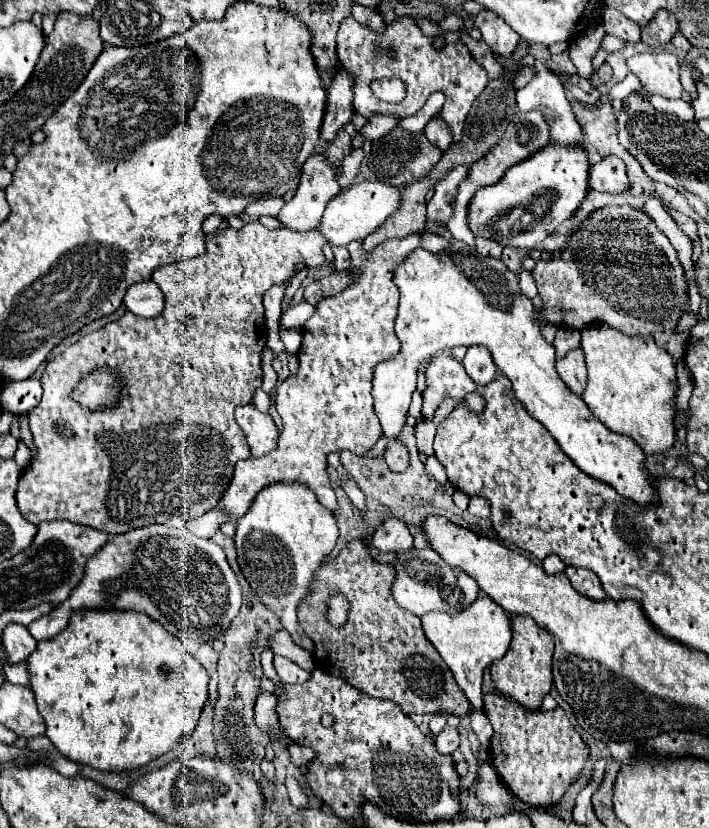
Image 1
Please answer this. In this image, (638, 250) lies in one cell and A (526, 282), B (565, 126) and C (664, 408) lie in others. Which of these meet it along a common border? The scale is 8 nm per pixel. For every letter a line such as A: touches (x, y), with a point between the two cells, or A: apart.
A: touches (534, 283)
B: apart
C: touches (617, 328)

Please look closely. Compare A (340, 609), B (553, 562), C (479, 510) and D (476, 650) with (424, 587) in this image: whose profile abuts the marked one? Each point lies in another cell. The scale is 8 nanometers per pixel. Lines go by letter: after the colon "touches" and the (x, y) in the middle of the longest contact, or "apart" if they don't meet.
A: apart
B: apart
C: apart
D: touches (451, 614)

